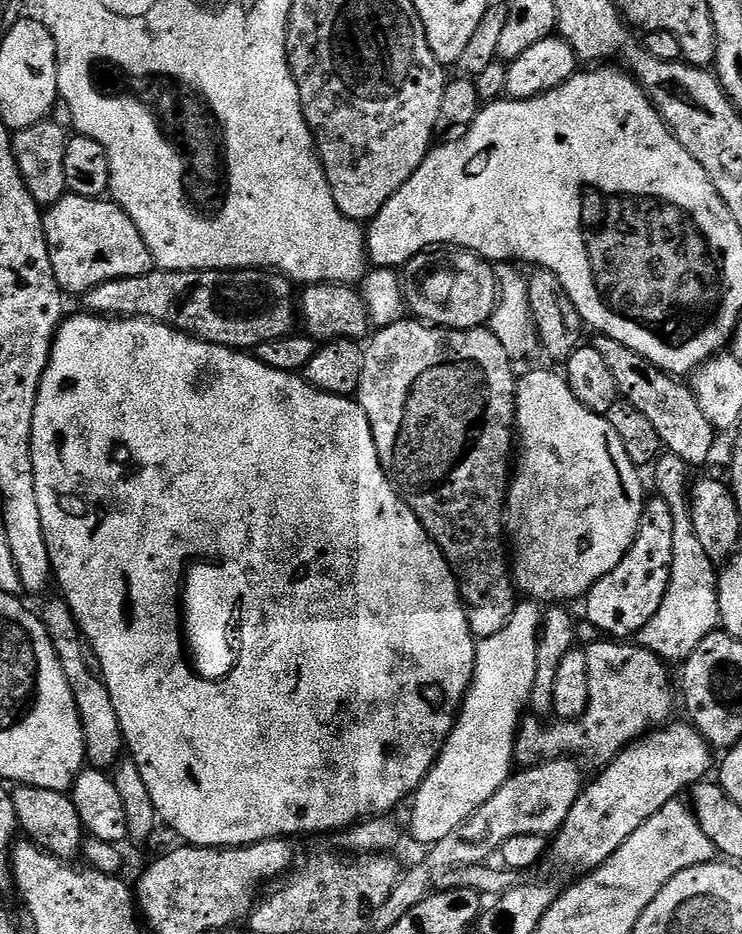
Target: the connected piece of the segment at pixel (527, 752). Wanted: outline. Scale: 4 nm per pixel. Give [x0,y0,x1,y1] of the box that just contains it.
[514,638,672,766]

